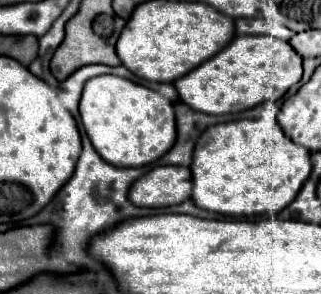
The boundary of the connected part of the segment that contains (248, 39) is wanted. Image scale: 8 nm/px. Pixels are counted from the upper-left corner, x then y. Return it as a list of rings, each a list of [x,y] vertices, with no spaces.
[[[236,35],[228,47],[174,81],[180,99],[208,115],[234,114],[262,101],[276,102],[302,79],[302,57],[272,35]]]

